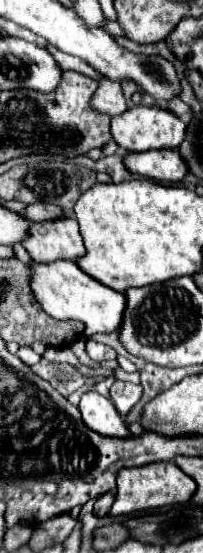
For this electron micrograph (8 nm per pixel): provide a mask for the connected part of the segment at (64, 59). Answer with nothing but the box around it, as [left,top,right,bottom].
[44,45,102,81]

